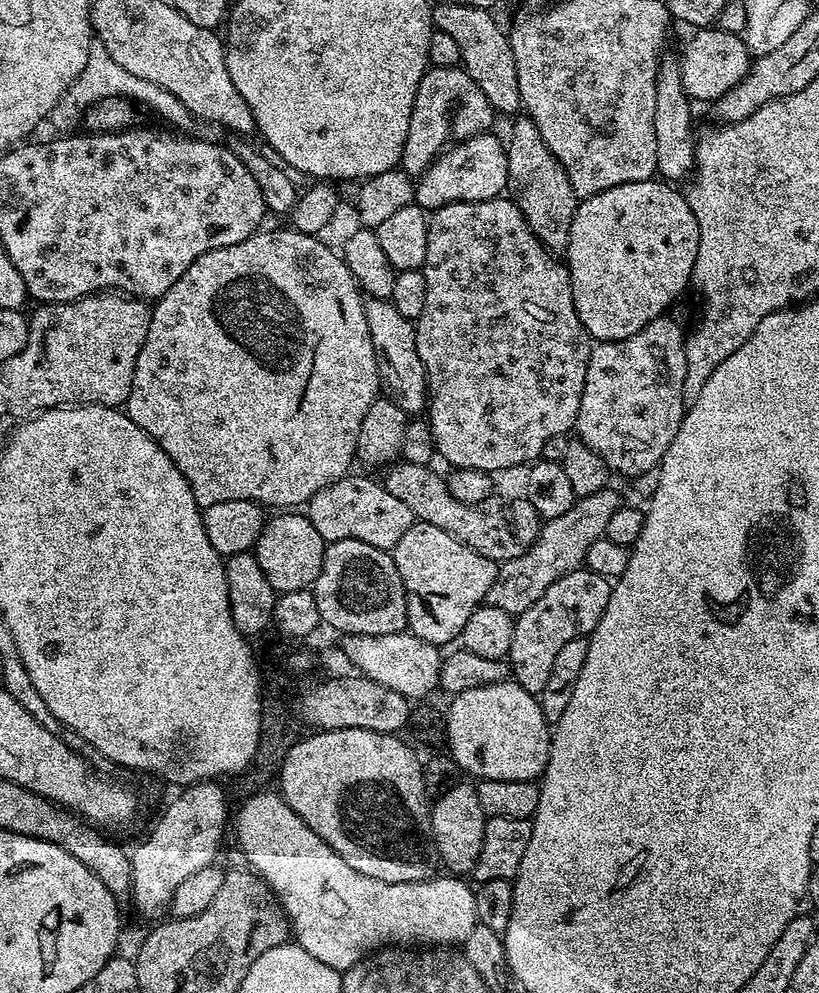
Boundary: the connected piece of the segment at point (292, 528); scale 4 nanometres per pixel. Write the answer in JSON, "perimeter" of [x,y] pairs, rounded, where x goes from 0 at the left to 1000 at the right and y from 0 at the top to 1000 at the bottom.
{"perimeter":[[[347,514],[333,520],[337,521],[333,524],[331,521],[324,527],[310,553],[315,570],[320,570],[320,578],[325,578],[325,586],[330,586],[330,590],[339,598],[380,593],[396,565],[398,546],[393,538],[388,538],[375,519],[365,515]]]}

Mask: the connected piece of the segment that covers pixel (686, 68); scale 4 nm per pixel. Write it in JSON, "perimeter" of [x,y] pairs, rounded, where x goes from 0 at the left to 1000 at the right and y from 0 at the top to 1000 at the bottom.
{"perimeter":[[[878,26],[849,29],[844,33],[835,52],[829,53],[830,69],[833,70],[833,87],[846,102],[864,101],[873,103],[886,95],[916,70],[916,53],[907,39],[896,33],[889,33]]]}

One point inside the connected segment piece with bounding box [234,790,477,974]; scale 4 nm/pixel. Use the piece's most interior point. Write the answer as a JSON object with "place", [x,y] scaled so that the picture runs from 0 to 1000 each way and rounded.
{"place":[415,922]}

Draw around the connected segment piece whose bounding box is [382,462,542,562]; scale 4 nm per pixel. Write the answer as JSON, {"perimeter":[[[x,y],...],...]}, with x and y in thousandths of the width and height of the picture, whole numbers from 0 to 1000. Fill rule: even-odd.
{"perimeter":[[[484,465],[468,476],[466,486],[476,497],[481,497],[481,502],[491,502],[491,506],[501,510],[504,521],[512,527],[535,530],[535,534],[545,534],[545,538],[574,554],[607,566],[632,562],[657,542],[661,522],[639,498],[603,497],[593,502],[593,506],[559,506],[559,502],[549,497],[546,482],[527,473],[515,467]]]}

